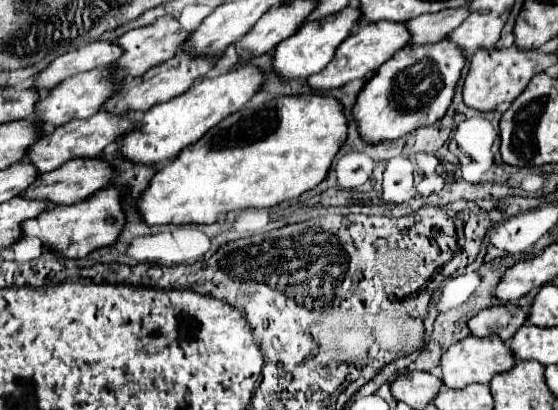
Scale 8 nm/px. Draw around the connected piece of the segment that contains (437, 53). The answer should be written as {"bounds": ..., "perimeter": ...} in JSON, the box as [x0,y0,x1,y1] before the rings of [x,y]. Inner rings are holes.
{"bounds":[352,42,464,144],"perimeter":[[[436,42],[426,46],[404,46],[364,84],[354,106],[352,116],[358,134],[366,144],[380,144],[402,138],[420,126],[438,122],[454,96],[456,82],[464,68],[464,54],[452,42]]]}

